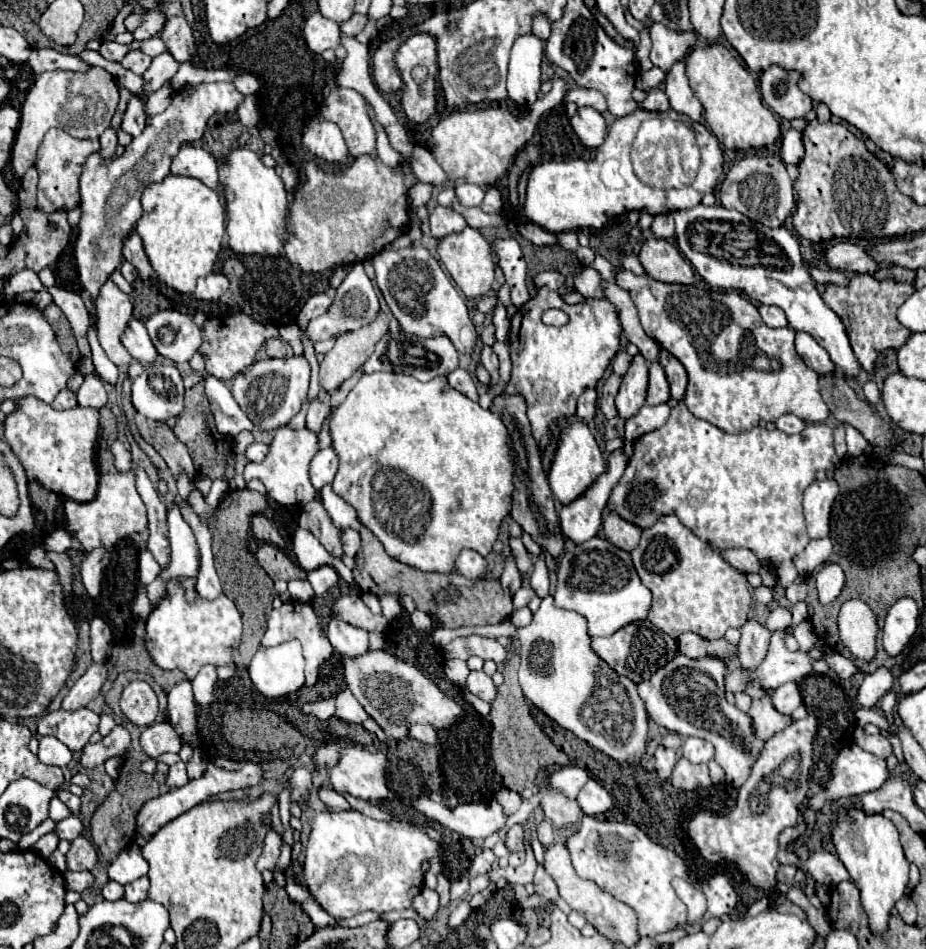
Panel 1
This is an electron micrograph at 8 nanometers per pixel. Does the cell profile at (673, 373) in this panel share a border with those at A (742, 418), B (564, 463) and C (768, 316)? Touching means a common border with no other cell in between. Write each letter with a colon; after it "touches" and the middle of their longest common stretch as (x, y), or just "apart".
A: touches (682, 365)
B: apart
C: apart

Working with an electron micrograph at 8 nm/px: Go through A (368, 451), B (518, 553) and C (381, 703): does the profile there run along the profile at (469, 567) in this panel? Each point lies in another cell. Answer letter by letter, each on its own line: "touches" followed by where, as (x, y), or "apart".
A: touches (470, 549)
B: apart
C: apart

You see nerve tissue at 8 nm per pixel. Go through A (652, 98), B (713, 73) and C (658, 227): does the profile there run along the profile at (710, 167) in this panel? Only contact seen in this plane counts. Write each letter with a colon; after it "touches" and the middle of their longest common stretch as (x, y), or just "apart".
A: touches (649, 110)
B: touches (714, 135)
C: touches (663, 213)

